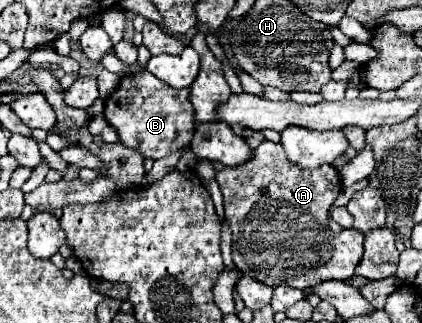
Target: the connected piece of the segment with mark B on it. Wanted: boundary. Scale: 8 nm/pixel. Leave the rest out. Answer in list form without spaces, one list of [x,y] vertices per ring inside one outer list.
[[[147,70],[119,82],[117,90],[105,100],[105,118],[117,130],[119,142],[153,160],[187,146],[195,132],[195,110],[189,102],[189,90],[171,88]]]

